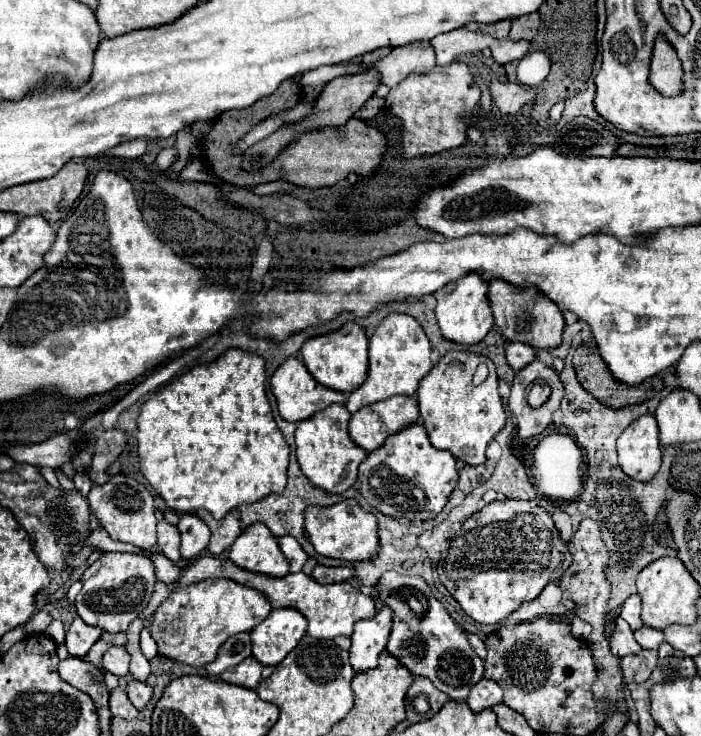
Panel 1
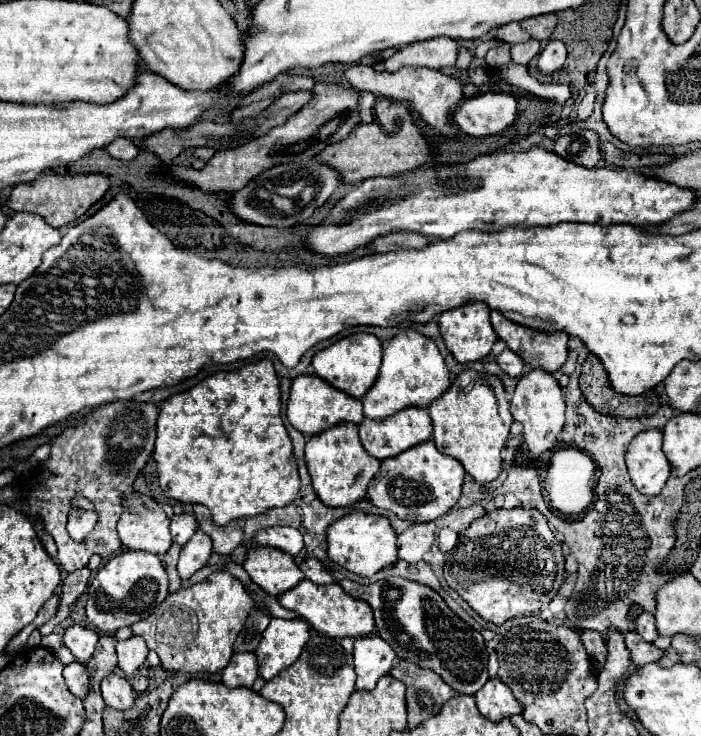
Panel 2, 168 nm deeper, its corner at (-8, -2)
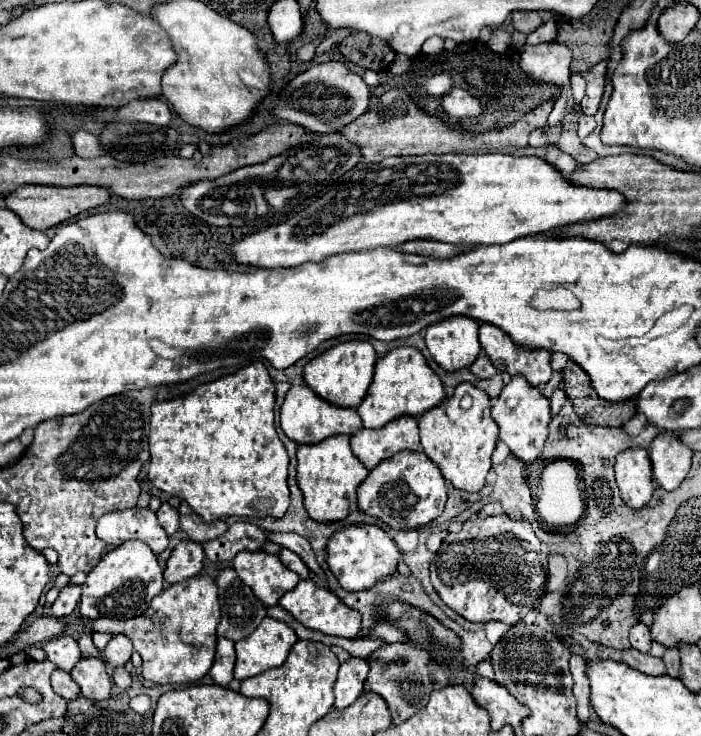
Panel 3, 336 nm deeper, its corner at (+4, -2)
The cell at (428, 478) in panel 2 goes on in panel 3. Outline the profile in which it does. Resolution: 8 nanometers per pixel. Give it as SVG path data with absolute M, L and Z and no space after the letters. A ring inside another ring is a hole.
M398 452L394 458L378 464L368 474L368 478L358 486L358 506L360 506L360 510L368 516L382 520L386 526L390 526L394 530L422 528L422 526L430 524L432 520L436 520L442 514L444 504L446 504L446 496L448 496L446 480L440 476L440 470L436 470L436 466L426 460L426 456L422 452Z

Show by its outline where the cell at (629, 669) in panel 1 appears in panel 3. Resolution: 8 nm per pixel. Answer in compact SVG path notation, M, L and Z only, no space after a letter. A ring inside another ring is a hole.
M668 648L666 654L662 656L662 660L668 668L668 674L674 676L674 678L680 678L680 654L674 648Z

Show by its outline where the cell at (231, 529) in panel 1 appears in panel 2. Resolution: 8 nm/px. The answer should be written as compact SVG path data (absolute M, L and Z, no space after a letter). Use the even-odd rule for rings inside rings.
M196 504L194 506L194 514L196 514L196 520L198 520L198 528L204 530L212 542L214 542L214 552L220 554L220 556L228 556L234 552L234 548L242 542L244 538L244 530L242 530L242 524L238 520L232 520L230 524L226 526L218 526L208 508Z

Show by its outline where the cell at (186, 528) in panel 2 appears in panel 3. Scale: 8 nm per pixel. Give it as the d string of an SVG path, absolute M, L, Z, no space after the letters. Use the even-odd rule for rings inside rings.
M164 502L164 504L158 508L156 516L158 516L158 522L162 524L162 528L166 530L168 536L172 536L174 532L180 530L180 526L178 526L178 510L172 508L168 502Z

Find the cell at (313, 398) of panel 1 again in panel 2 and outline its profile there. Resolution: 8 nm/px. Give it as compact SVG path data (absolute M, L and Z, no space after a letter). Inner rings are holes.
M300 374L300 376L296 376L292 380L290 400L288 400L288 420L304 436L318 434L322 430L328 430L334 424L340 424L340 422L360 424L362 418L364 418L364 414L362 414L362 402L358 398L352 398L352 396L344 394L342 390L332 388L322 378L314 376L314 374Z

